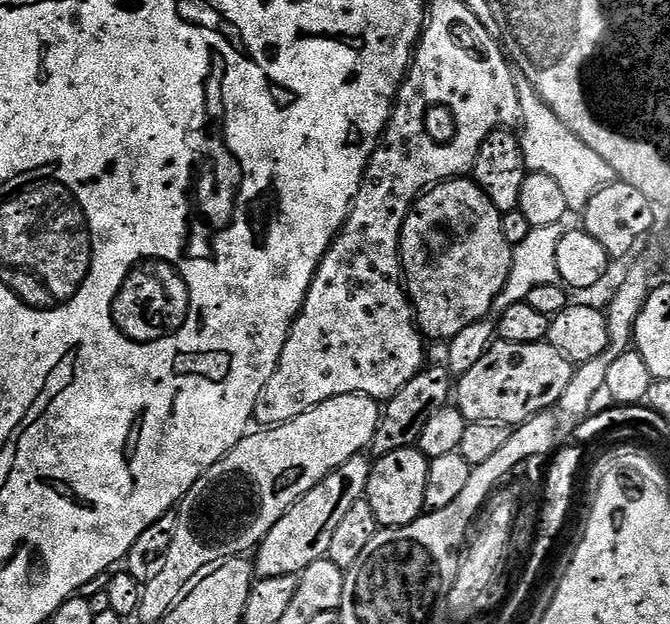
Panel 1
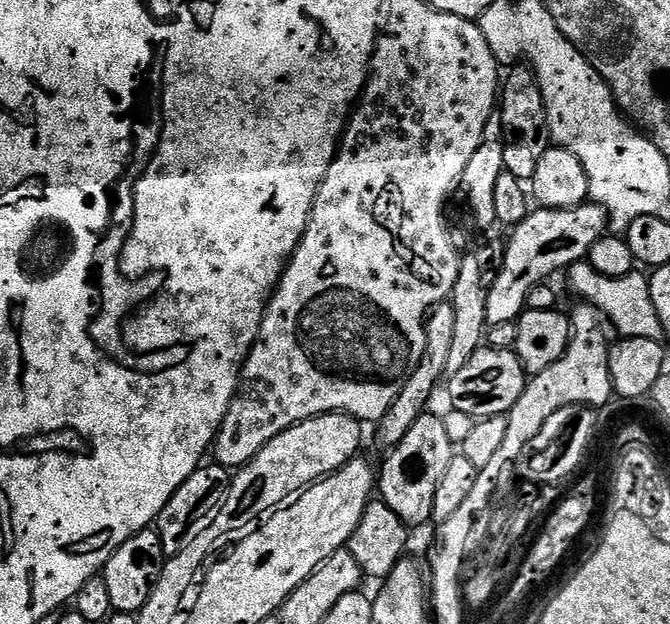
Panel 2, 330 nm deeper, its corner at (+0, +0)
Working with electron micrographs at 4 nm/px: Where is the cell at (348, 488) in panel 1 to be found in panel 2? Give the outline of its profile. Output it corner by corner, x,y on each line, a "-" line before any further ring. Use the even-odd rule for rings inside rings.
445,302
432,307
424,325
426,326
426,350
422,354
422,362
414,370
414,374
410,374
406,386
402,386
402,394
394,398
390,410
386,410
386,414
378,421
380,444
384,450
400,444
402,438
406,438
406,430
410,430
410,426
414,426
414,422
418,422
418,418
429,411
428,403
432,400
432,391
439,386
440,380
442,384
446,377
446,362
454,339
454,306
452,303

